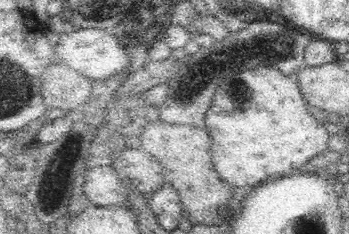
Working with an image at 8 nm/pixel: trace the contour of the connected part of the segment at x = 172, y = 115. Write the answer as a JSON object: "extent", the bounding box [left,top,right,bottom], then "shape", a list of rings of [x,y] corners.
{"extent":[157,20,312,127],"shape":[[[254,20],[241,30],[230,32],[227,38],[214,40],[211,47],[202,48],[184,58],[179,72],[167,83],[167,96],[157,107],[160,121],[166,124],[204,127],[205,113],[212,105],[213,95],[224,78],[258,67],[273,67],[280,73],[294,76],[303,66],[305,49],[312,38],[311,34],[287,23]]]}

